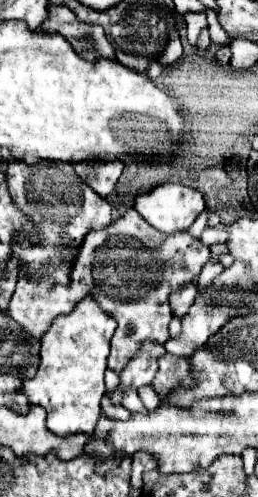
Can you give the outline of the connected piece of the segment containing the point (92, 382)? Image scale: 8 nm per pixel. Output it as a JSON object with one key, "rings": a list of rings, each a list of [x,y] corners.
{"rings":[[[86,295],[68,315],[60,315],[42,335],[40,367],[34,379],[24,381],[24,393],[32,405],[48,411],[48,429],[56,435],[86,433],[92,435],[102,415],[100,399],[104,397],[104,371],[110,353],[110,339],[116,329],[116,319]]]}

